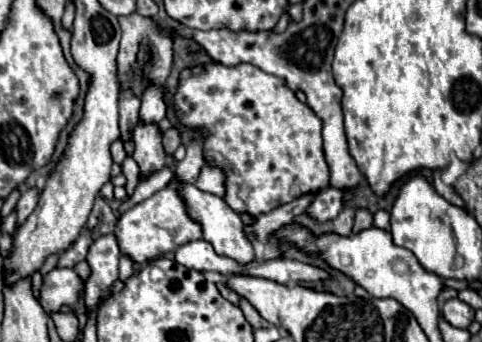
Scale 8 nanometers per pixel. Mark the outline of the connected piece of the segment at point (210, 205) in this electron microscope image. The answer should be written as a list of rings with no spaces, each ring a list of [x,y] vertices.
[[[191,183],[179,185],[179,195],[183,195],[183,203],[187,203],[187,215],[191,215],[191,219],[195,219],[203,227],[203,239],[207,243],[211,243],[219,255],[235,259],[237,263],[251,263],[251,259],[255,259],[253,245],[247,239],[247,235],[243,233],[241,217],[235,211],[231,211],[221,197],[199,191]]]

